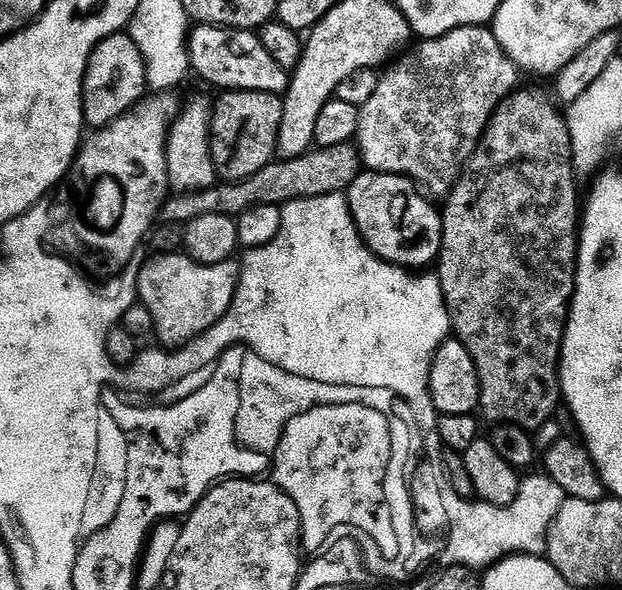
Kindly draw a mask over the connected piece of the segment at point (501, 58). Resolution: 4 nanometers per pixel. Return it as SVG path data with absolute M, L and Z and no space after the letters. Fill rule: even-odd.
M466 26L457 28L440 38L428 38L418 43L420 46L408 49L390 68L382 71L377 92L369 96L369 100L361 107L359 112L359 132L357 135L357 145L359 154L363 157L364 167L368 171L376 174L401 174L405 178L411 179L412 182L420 187L426 188L432 195L440 194L446 196L451 193L455 182L463 172L464 166L471 158L471 153L479 147L479 141L483 139L483 134L487 131L489 120L495 114L495 110L503 103L503 100L511 95L512 90L520 85L521 71L518 66L513 65L507 59L507 54L501 48L501 44L495 38L494 29L487 26Z

